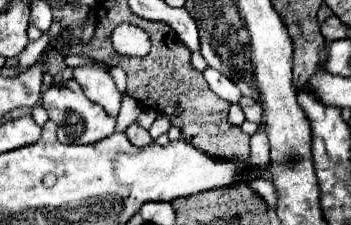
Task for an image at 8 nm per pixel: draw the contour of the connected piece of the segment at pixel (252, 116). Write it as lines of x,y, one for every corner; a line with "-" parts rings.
241,98
239,106
243,108
247,120
251,120
251,122
255,122
255,124
261,122
261,104
257,104
255,100
249,100
249,98

